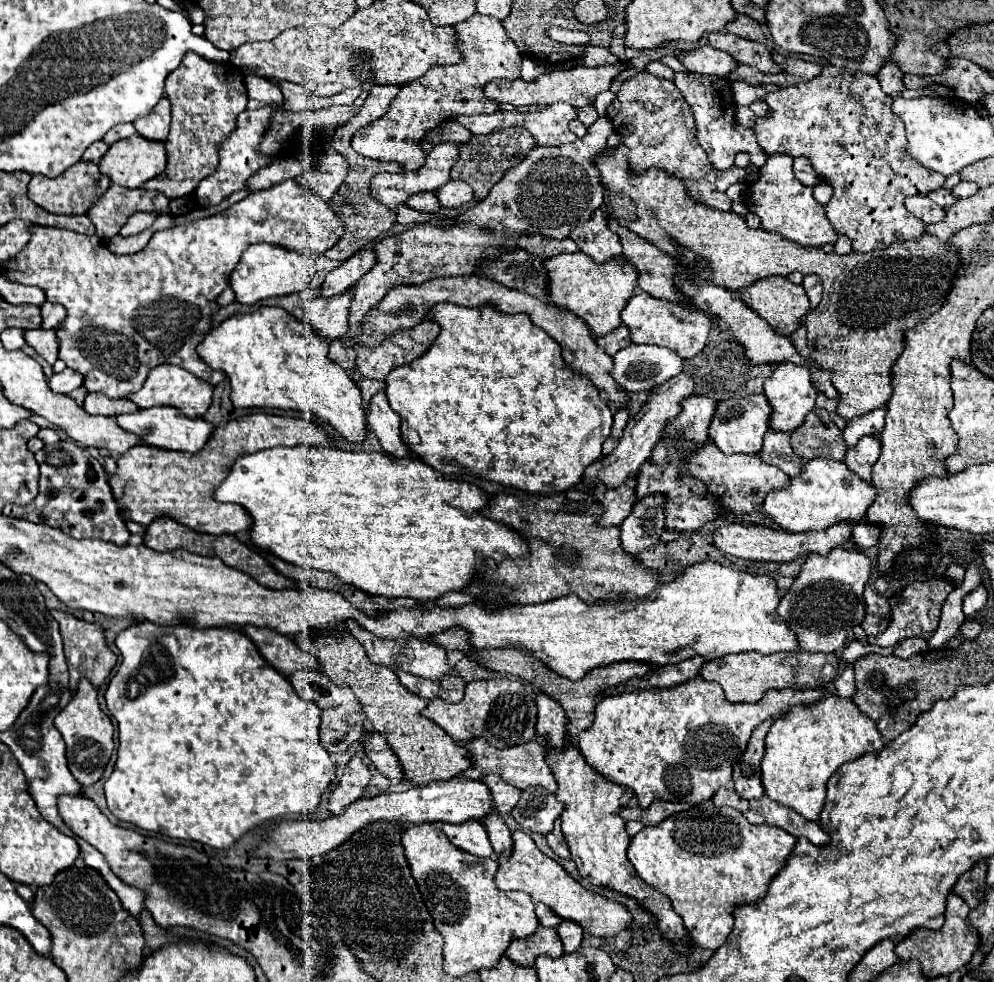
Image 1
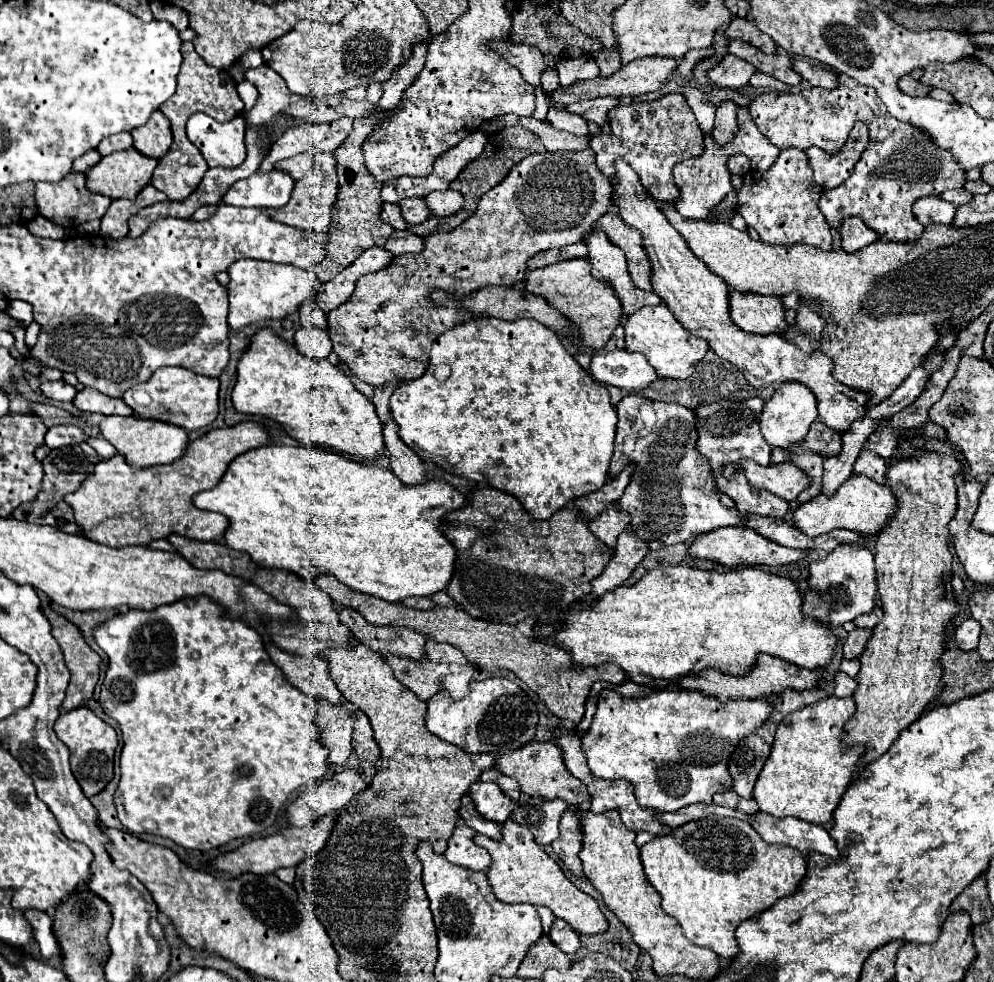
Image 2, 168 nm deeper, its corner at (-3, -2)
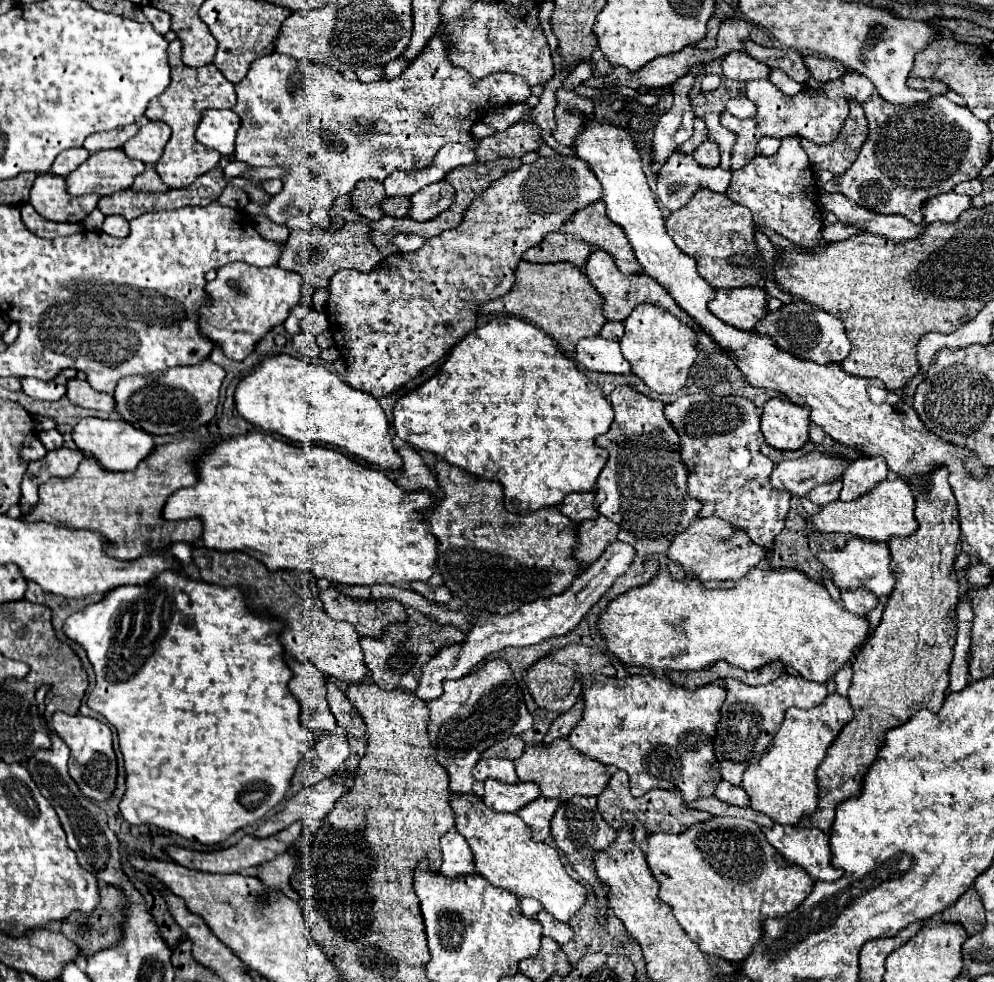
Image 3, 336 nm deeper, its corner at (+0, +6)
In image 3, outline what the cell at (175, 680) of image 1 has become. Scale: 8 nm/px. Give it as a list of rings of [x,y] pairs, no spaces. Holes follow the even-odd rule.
[[[170,570],[162,572],[148,586],[114,588],[108,596],[104,596],[104,600],[86,606],[84,610],[76,612],[66,620],[64,624],[66,636],[86,648],[86,654],[96,672],[96,686],[88,696],[88,706],[100,712],[118,730],[126,770],[126,792],[118,806],[126,822],[132,825],[154,825],[200,844],[218,844],[230,838],[236,830],[262,820],[284,798],[302,758],[314,748],[316,736],[302,724],[300,702],[288,690],[288,680],[292,678],[292,672],[284,664],[282,646],[278,642],[280,630],[282,630],[280,622],[270,622],[266,618],[252,614],[242,598],[242,592],[238,592],[236,588],[220,588]]]

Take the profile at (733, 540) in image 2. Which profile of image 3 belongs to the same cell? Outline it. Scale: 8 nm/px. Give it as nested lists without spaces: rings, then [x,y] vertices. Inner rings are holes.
[[[696,518],[684,532],[676,534],[668,550],[670,560],[682,564],[688,572],[698,576],[702,582],[736,580],[744,576],[750,568],[758,566],[762,560],[770,558],[770,554],[772,554],[770,550],[752,544],[746,532],[740,532],[740,528],[732,528],[726,520],[720,518]]]

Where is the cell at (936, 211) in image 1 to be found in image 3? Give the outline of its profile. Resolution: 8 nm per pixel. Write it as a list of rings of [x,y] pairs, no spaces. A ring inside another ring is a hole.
[[[946,192],[946,194],[934,196],[932,200],[926,200],[924,206],[922,206],[924,224],[932,224],[932,222],[950,224],[950,222],[956,222],[958,216],[966,208],[970,208],[970,196],[960,196],[956,192]]]

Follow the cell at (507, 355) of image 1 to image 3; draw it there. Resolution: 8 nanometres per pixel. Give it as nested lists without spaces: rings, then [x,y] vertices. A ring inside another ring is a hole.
[[[498,316],[498,318],[490,320],[488,324],[476,328],[468,336],[464,336],[456,346],[452,346],[446,362],[442,364],[437,374],[430,380],[426,380],[424,384],[420,384],[418,388],[414,388],[412,392],[408,392],[396,400],[392,416],[394,416],[396,436],[402,438],[406,444],[410,444],[418,450],[428,450],[436,456],[442,456],[448,464],[458,466],[478,478],[500,482],[504,486],[504,494],[506,494],[506,510],[516,512],[516,514],[530,514],[540,508],[560,504],[564,500],[564,496],[568,496],[572,492],[586,492],[596,486],[596,480],[608,460],[608,454],[606,454],[606,450],[598,448],[594,440],[596,440],[596,436],[608,432],[614,412],[612,412],[610,402],[602,394],[602,386],[598,382],[592,382],[582,370],[578,370],[578,366],[558,350],[556,342],[546,332],[542,332],[538,326],[524,322],[520,318]]]

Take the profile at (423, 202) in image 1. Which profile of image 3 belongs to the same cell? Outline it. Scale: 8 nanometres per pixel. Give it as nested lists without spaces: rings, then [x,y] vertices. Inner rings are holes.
[[[396,196],[396,198],[386,198],[382,202],[382,210],[386,216],[394,216],[394,218],[402,218],[408,216],[408,208],[410,208],[410,198],[406,196]]]

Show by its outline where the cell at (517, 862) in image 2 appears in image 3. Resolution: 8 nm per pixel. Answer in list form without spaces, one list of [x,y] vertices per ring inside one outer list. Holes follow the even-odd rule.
[[[476,794],[452,796],[456,830],[466,838],[474,852],[478,874],[482,874],[492,886],[508,890],[518,898],[530,896],[542,902],[544,910],[556,920],[568,922],[588,900],[586,888],[572,880],[558,858],[558,852],[546,842],[534,842],[530,830],[518,814],[498,814],[484,806]]]

